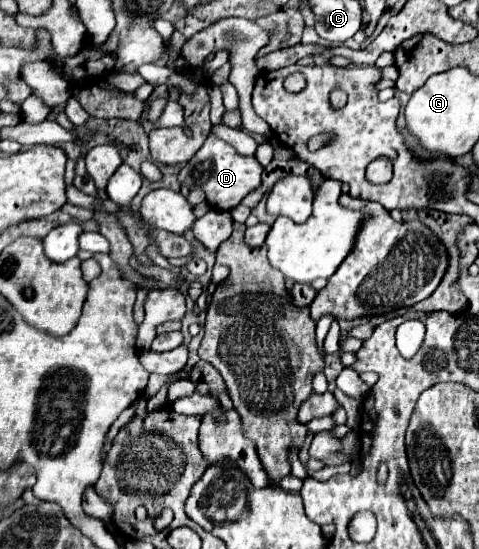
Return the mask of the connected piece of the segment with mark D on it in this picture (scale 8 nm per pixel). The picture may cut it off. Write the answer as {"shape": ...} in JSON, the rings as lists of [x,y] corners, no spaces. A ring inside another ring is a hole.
{"shape":[[[209,135],[203,147],[187,161],[187,165],[179,171],[179,183],[189,189],[201,189],[211,207],[221,211],[231,211],[241,203],[241,199],[255,191],[261,185],[263,165],[255,157],[247,157],[237,153],[231,145],[223,143],[221,139]]]}

